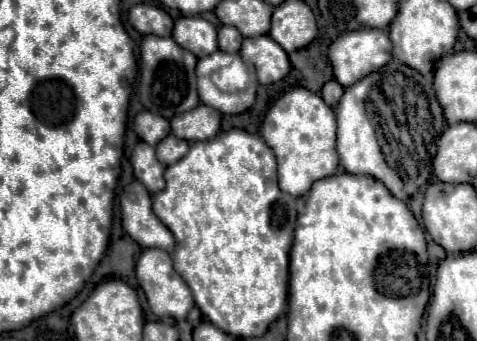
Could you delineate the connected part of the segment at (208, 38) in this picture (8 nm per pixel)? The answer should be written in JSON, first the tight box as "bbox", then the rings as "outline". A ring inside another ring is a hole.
{"bbox":[172,17,218,57],"outline":[[[180,17],[174,25],[172,39],[180,47],[188,47],[196,57],[206,57],[218,49],[216,27],[200,17]]]}

